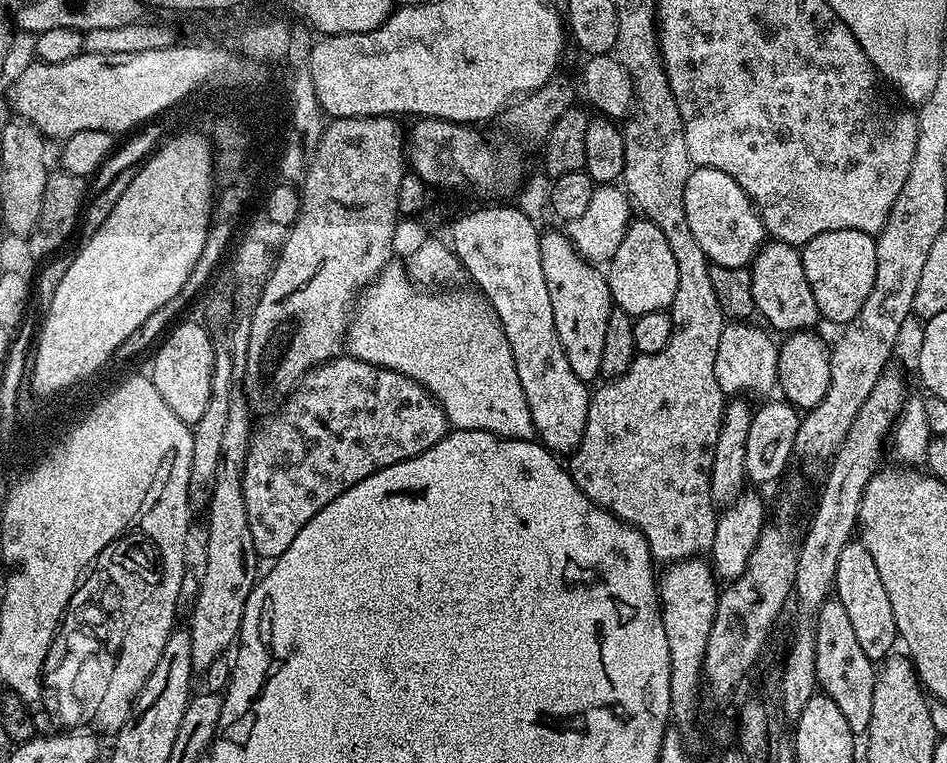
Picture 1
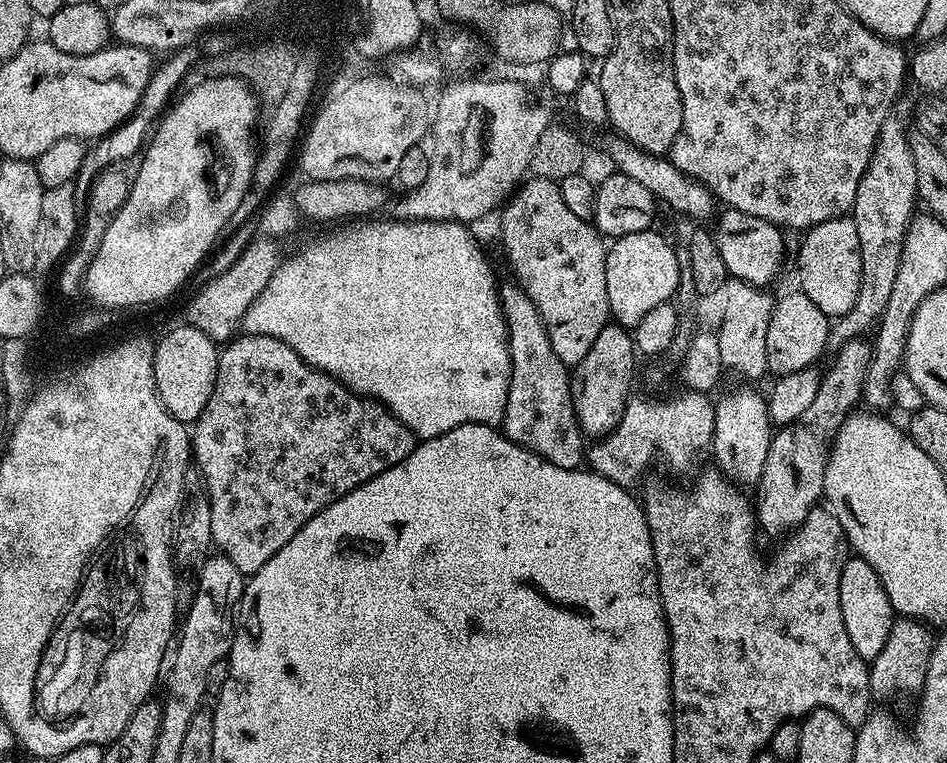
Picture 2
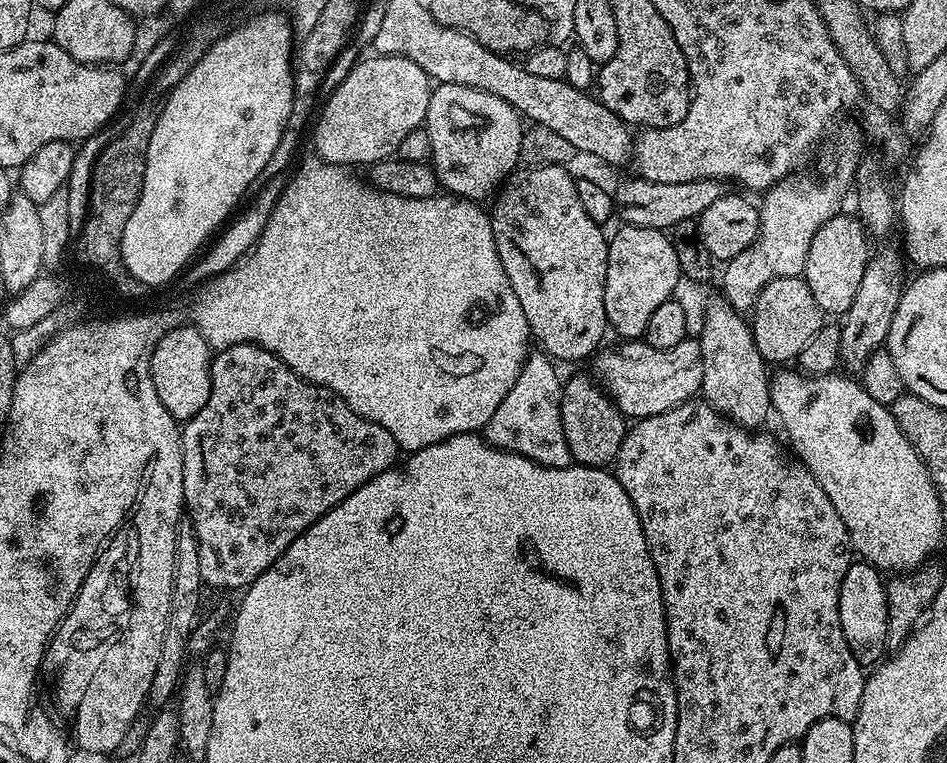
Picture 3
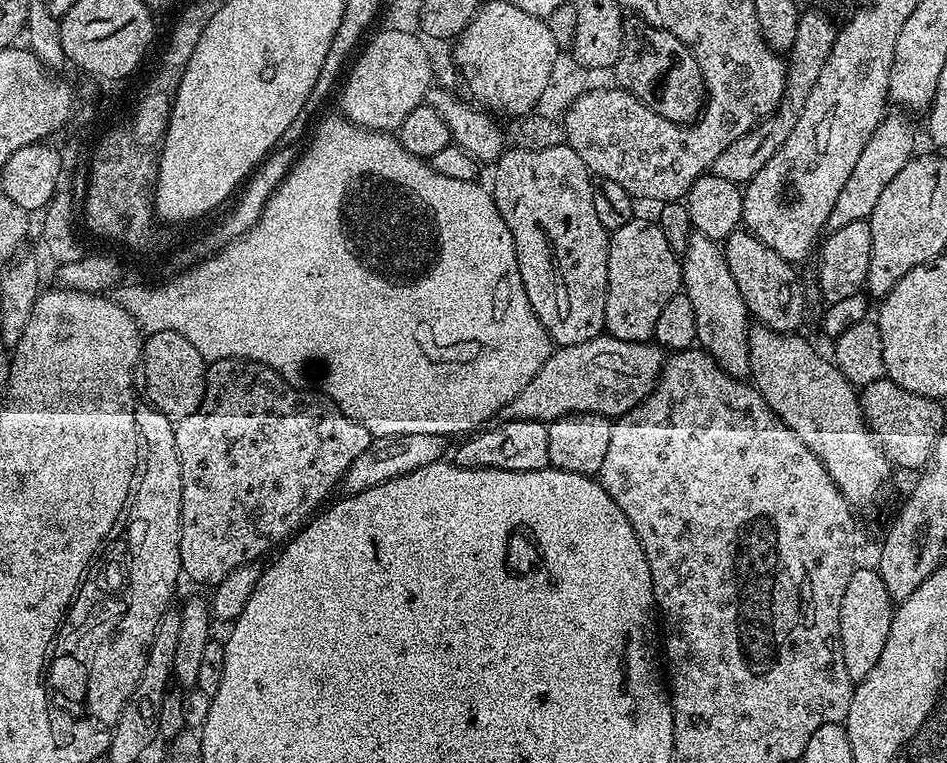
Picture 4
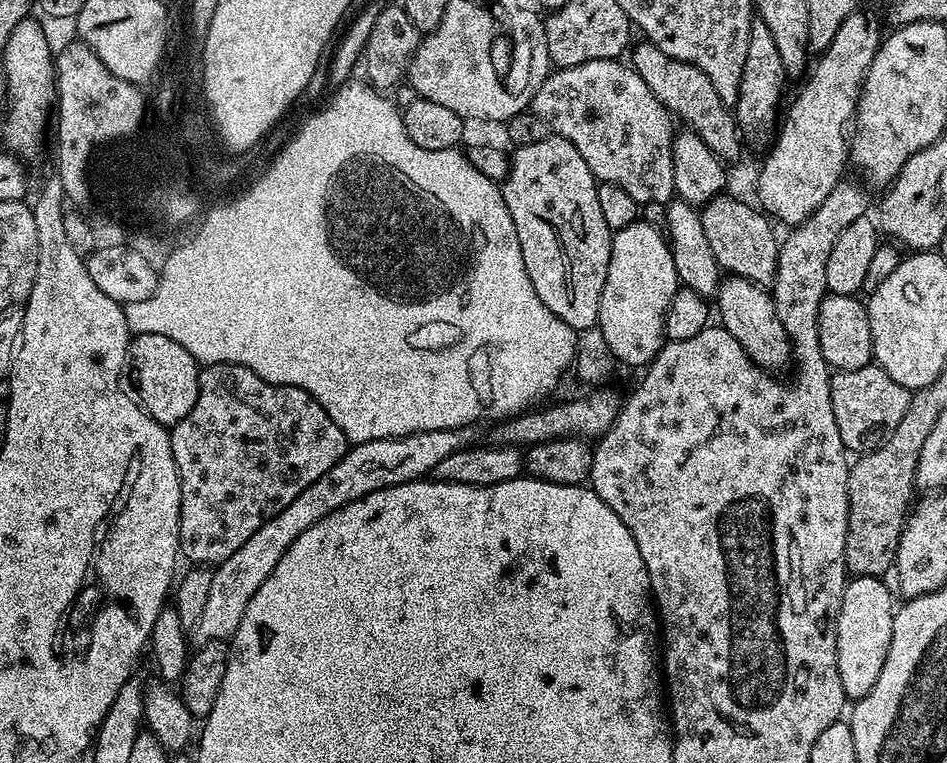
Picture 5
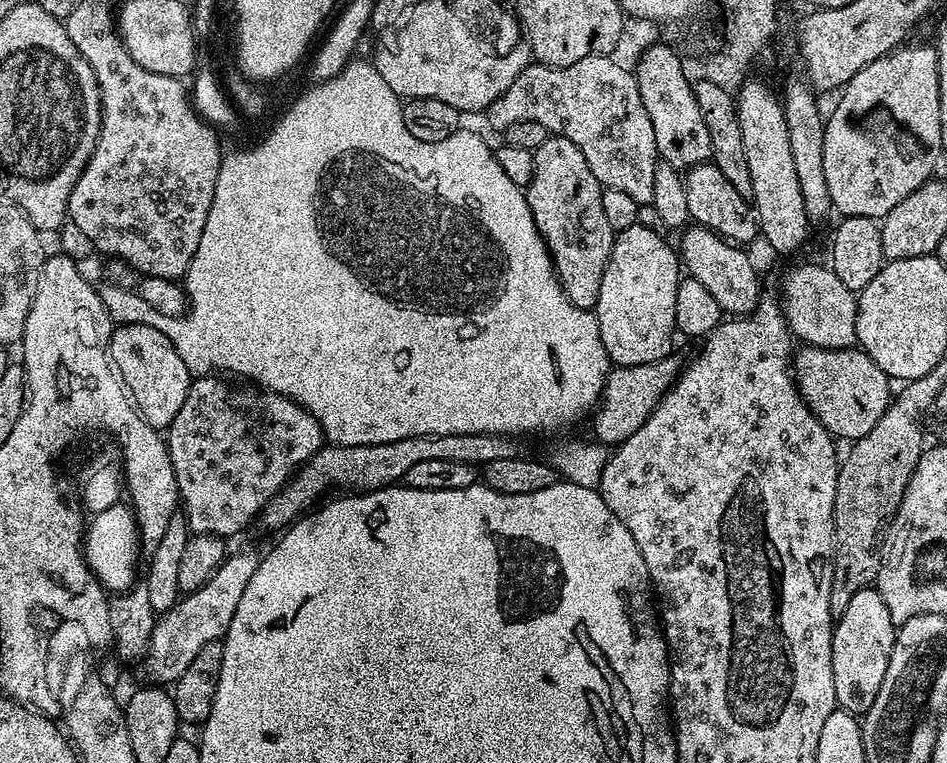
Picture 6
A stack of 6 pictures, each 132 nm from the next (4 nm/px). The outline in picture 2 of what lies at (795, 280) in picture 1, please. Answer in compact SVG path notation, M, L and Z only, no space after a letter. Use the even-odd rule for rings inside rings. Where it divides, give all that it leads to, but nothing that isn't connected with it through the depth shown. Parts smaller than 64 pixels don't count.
M728 208L725 213L724 221L714 228L714 235L729 277L751 284L753 288L767 289L767 284L784 264L785 233L775 224L754 218L754 214L742 214L736 208Z

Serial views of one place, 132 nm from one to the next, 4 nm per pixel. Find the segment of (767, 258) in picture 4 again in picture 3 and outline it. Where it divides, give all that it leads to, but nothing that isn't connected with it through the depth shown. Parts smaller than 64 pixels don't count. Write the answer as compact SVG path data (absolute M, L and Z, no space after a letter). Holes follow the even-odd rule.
M791 276L771 280L763 288L756 299L756 307L750 316L750 327L754 334L754 342L758 346L758 354L769 365L784 366L787 360L795 361L806 350L806 342L818 334L822 326L822 313L818 302L814 302L814 294L810 294L810 286L806 286L803 278Z

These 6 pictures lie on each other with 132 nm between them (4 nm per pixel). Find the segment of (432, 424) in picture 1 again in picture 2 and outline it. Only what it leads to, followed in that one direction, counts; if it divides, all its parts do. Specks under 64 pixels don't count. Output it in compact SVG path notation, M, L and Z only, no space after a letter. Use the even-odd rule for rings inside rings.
M240 334L231 342L225 343L219 349L219 354L214 394L210 394L206 410L202 410L202 414L196 419L194 431L190 436L190 448L194 453L195 463L204 476L204 484L208 487L212 543L223 555L230 558L230 562L234 562L234 566L238 566L238 570L244 573L245 577L249 577L262 570L262 566L266 566L266 562L270 562L270 558L274 558L274 554L278 554L278 550L282 550L282 546L286 546L286 542L290 542L290 538L294 538L294 534L298 534L298 530L302 530L302 526L306 526L306 522L310 522L310 518L314 518L326 506L330 506L350 490L362 486L370 478L382 474L382 470L398 466L402 458L406 458L416 449L418 437L387 405L376 398L357 394L332 376L327 376L317 368L311 368L293 348L286 346L283 340Z

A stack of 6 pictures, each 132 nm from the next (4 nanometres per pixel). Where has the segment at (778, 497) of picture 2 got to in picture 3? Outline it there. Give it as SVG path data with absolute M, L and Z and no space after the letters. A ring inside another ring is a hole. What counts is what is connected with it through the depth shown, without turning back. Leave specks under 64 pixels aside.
M888 248L869 259L866 274L862 274L862 286L858 286L858 294L854 294L850 310L844 312L839 329L840 363L845 373L859 374L864 369L866 358L870 358L874 350L885 347L890 334L890 322L894 322L894 310L898 310L898 302L906 287L906 260L897 249L896 252Z

